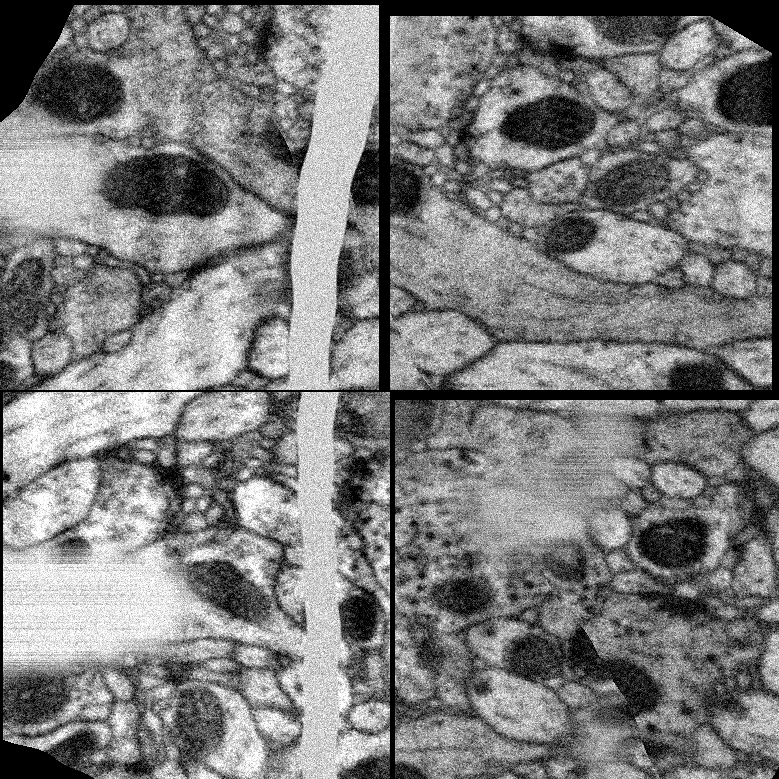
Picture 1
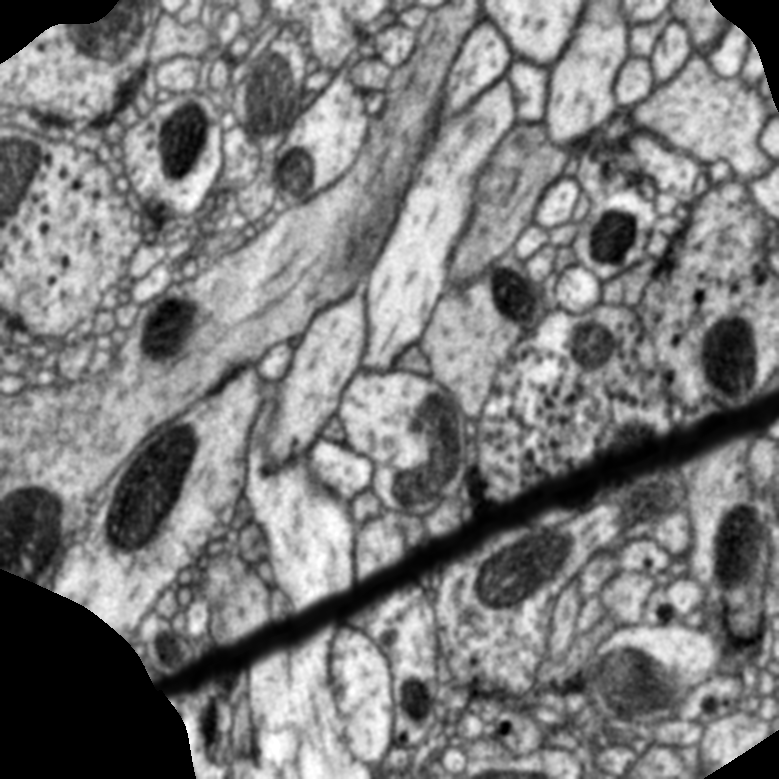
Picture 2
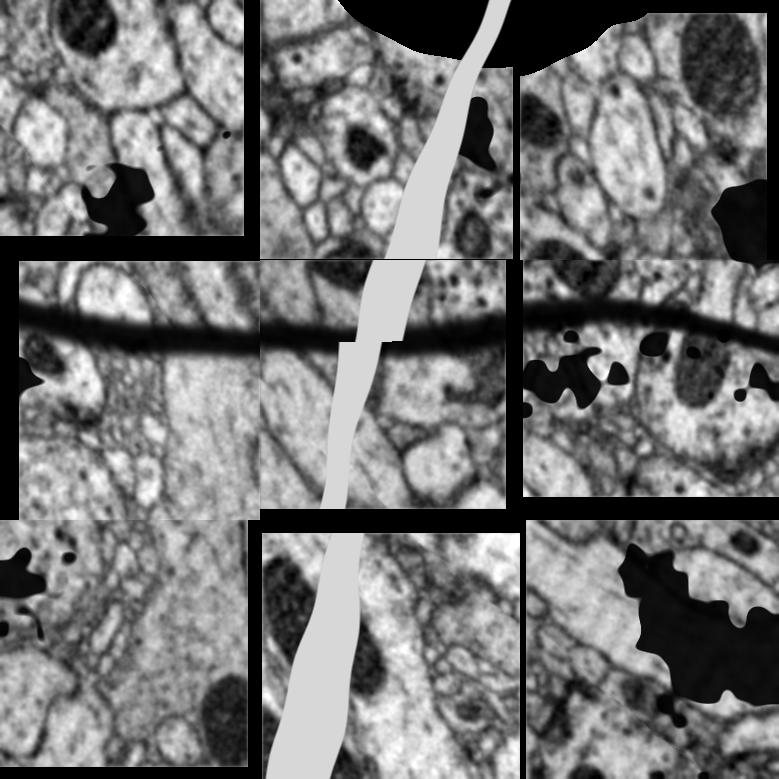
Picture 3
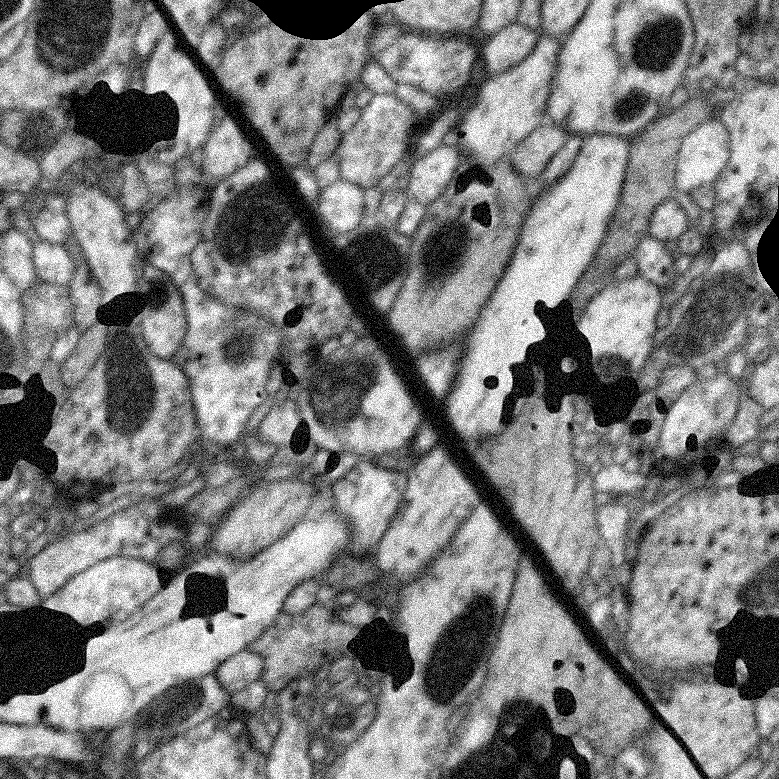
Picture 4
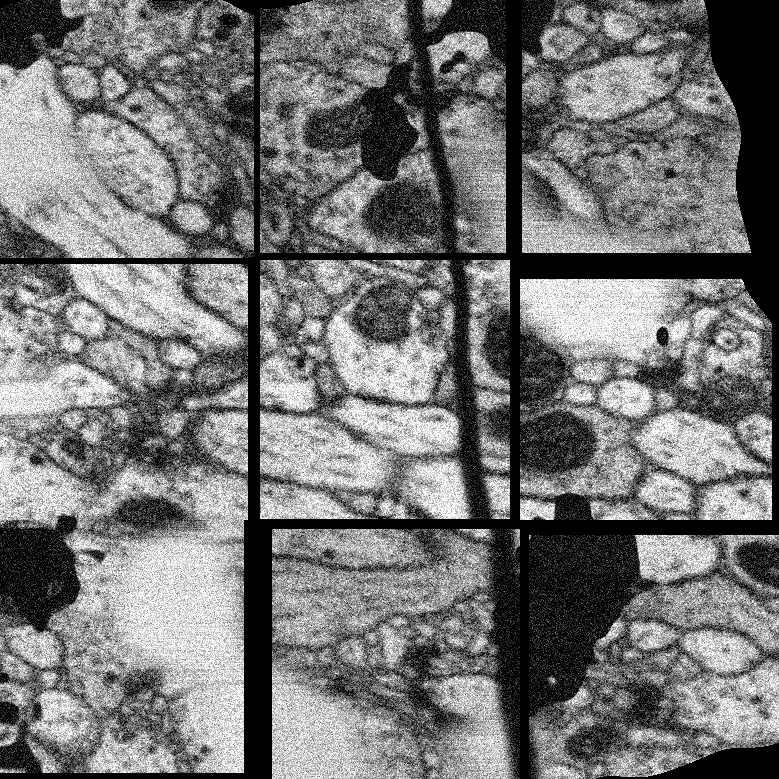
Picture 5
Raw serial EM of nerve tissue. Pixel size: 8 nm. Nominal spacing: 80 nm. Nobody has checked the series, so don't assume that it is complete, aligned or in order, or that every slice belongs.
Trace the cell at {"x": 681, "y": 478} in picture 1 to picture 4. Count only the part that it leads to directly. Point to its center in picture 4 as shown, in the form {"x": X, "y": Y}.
{"x": 431, "y": 175}

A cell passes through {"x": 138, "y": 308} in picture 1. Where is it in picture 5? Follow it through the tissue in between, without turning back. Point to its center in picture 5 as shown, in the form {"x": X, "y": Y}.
{"x": 132, "y": 359}

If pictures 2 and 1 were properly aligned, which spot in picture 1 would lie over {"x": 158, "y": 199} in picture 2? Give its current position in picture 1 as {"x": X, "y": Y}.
{"x": 486, "y": 126}

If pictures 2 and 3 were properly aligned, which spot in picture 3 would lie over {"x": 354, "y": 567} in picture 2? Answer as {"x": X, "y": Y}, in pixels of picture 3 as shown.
{"x": 531, "y": 487}

